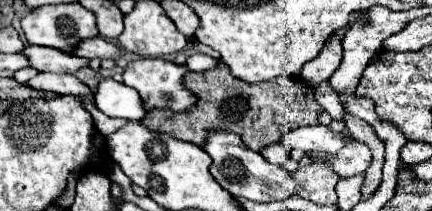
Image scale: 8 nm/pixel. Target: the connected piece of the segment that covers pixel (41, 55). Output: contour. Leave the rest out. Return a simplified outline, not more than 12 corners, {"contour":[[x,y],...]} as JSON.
{"contour":[[25,46],[29,66],[39,72],[75,74],[89,66],[87,58]]}

